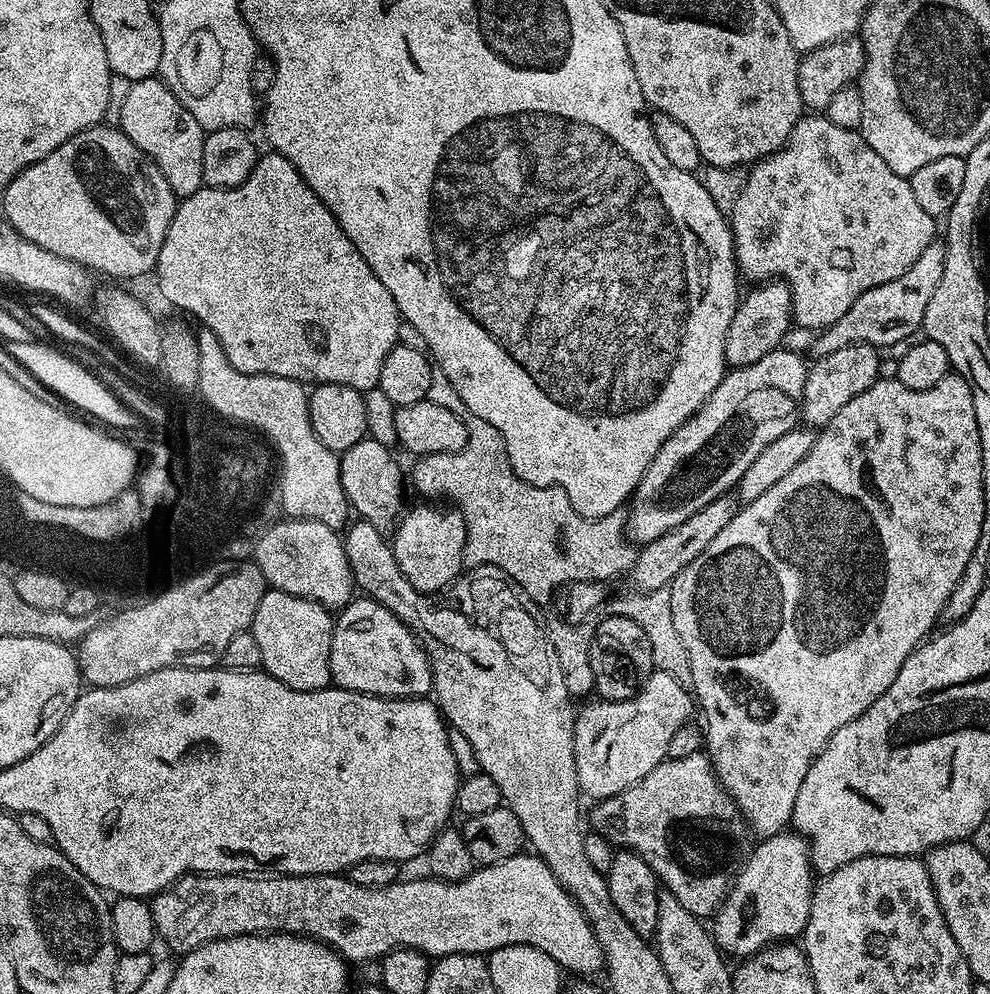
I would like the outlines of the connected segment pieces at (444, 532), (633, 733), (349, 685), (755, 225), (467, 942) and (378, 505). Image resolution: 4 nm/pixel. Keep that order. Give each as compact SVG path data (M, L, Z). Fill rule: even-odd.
M420 504L403 513L395 529L396 540L391 541L402 574L421 594L440 594L444 587L464 568L464 547L466 546L466 522L464 513L455 507L431 508Z
M653 671L652 676L640 687L640 693L629 700L600 700L589 708L580 708L576 717L576 737L574 754L580 774L580 790L585 797L593 796L593 801L605 800L608 796L618 794L634 782L646 778L654 766L666 759L670 738L678 734L682 725L693 719L694 696L685 685L680 684L670 674Z
M367 598L349 600L335 617L330 674L335 687L367 696L424 698L433 691L432 664L416 633L386 606Z
M808 114L800 119L779 152L774 152L771 156L766 156L763 160L758 160L751 165L749 172L752 173L749 174L748 181L745 182L744 189L740 192L740 197L738 197L738 192L730 204L732 246L736 250L739 271L745 277L746 275L753 276L756 282L779 278L787 284L792 295L793 321L797 325L800 323L804 328L816 328L815 330L829 328L834 322L838 322L838 318L842 318L842 314L846 314L846 310L850 310L850 306L854 306L854 302L858 302L858 298L862 298L866 290L874 286L882 286L886 282L894 282L894 278L906 274L906 270L910 270L910 266L918 262L922 250L926 250L926 246L930 246L938 236L937 217L926 214L926 210L922 210L922 205L915 200L911 179L894 174L894 170L890 170L890 166L886 166L886 162L882 162L882 158L878 158L874 150L870 150L870 146L861 138L855 127L843 128L842 125L835 124L834 121L827 120L824 116L827 115Z
M521 854L514 858L506 858L506 862L502 862L501 864L477 867L466 878L458 881L438 880L435 878L427 878L428 880L407 880L407 878L404 878L385 888L358 886L344 874L333 874L331 876L286 876L283 874L272 874L269 876L272 876L269 880L263 880L263 875L260 874L237 874L234 876L189 874L181 876L171 888L157 892L155 896L151 897L152 917L156 923L156 931L159 939L161 941L165 940L174 951L180 952L179 954L187 954L196 948L202 947L204 944L209 944L215 940L225 940L231 936L262 936L284 932L290 936L304 936L318 940L321 944L327 944L328 947L340 953L345 961L348 962L352 962L352 960L373 960L373 962L376 962L387 956L395 948L413 948L414 950L423 952L429 958L439 958L441 956L449 956L450 954L479 956L498 950L502 946L534 946L538 950L542 950L542 954L550 954L550 958L554 958L554 962L558 962L558 966L565 973L573 972L576 976L592 976L595 972L603 973L606 968L604 951L601 950L598 938L592 929L592 923L586 918L586 914L580 908L580 903L574 899L571 892L568 892L560 885L558 878L554 878L550 866L546 866L546 862L535 854Z
M367 436L340 456L340 477L349 507L355 513L357 511L361 519L383 532L395 527L402 510L402 474L389 452L387 445Z

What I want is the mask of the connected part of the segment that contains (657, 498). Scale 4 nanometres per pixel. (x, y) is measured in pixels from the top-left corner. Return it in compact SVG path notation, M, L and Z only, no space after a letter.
M784 351L766 354L766 358L758 358L758 362L750 366L725 371L722 382L712 391L708 401L681 428L674 430L674 434L666 438L662 450L654 454L654 462L650 462L630 501L630 532L637 541L640 539L641 545L674 530L674 526L698 514L698 510L714 502L714 498L731 493L739 485L742 474L746 474L750 462L754 462L774 438L782 438L786 430L797 427L802 416L800 403L809 365L806 360L804 364L798 353Z

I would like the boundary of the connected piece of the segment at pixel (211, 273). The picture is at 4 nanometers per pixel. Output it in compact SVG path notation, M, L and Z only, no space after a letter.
M269 151L268 156L261 155L257 159L254 170L242 182L233 188L199 188L194 194L183 197L176 205L176 213L166 230L166 238L162 242L162 250L158 254L158 262L154 269L156 284L160 292L176 308L189 312L203 327L208 328L218 338L230 366L234 370L245 372L247 376L277 376L278 378L290 378L301 382L315 382L316 384L341 384L351 388L367 390L375 388L380 383L382 374L382 362L386 362L386 354L396 347L398 343L398 330L402 323L402 317L390 290L378 282L374 270L366 266L366 258L358 254L354 242L346 238L342 226L330 214L330 210L306 186L302 174L292 165L286 157L277 152Z

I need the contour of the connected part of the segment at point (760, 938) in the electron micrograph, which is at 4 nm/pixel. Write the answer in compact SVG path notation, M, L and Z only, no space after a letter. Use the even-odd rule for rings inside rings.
M785 830L777 836L763 837L753 847L752 855L745 862L740 875L733 880L731 891L728 892L720 911L714 917L716 925L711 925L712 938L721 953L729 957L732 955L747 958L771 945L795 941L803 933L806 922L810 918L814 889L812 876L814 877L814 869L810 844L805 837L792 830Z

